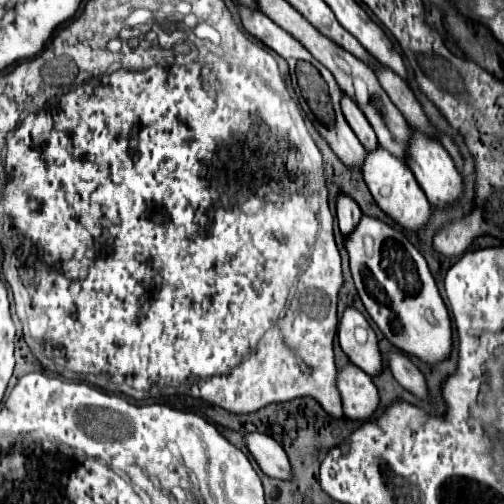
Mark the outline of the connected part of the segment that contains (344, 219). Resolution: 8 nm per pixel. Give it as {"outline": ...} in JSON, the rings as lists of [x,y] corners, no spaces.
{"outline":[[[338,191],[336,217],[338,217],[338,225],[340,225],[342,235],[348,235],[356,227],[356,223],[360,221],[360,215],[362,215],[362,211],[360,211],[358,203],[350,195],[346,195],[344,191]]]}

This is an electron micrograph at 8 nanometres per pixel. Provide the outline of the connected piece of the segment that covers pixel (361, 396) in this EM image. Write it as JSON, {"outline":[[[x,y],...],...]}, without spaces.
{"outline":[[[348,363],[336,375],[336,389],[348,419],[370,419],[378,407],[378,391],[360,367]]]}

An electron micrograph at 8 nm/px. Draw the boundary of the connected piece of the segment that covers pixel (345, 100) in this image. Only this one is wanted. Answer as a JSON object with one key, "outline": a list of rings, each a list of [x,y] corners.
{"outline":[[[342,91],[342,113],[348,121],[348,125],[352,127],[352,131],[356,133],[356,137],[360,139],[360,143],[366,147],[366,149],[374,149],[376,147],[376,135],[374,135],[374,129],[370,127],[366,115],[360,111],[360,107]]]}

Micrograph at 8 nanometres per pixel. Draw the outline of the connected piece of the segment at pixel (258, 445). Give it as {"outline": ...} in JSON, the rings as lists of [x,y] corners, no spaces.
{"outline":[[[250,431],[244,433],[244,443],[250,455],[256,459],[258,467],[274,479],[290,479],[290,463],[284,449],[264,433]]]}

